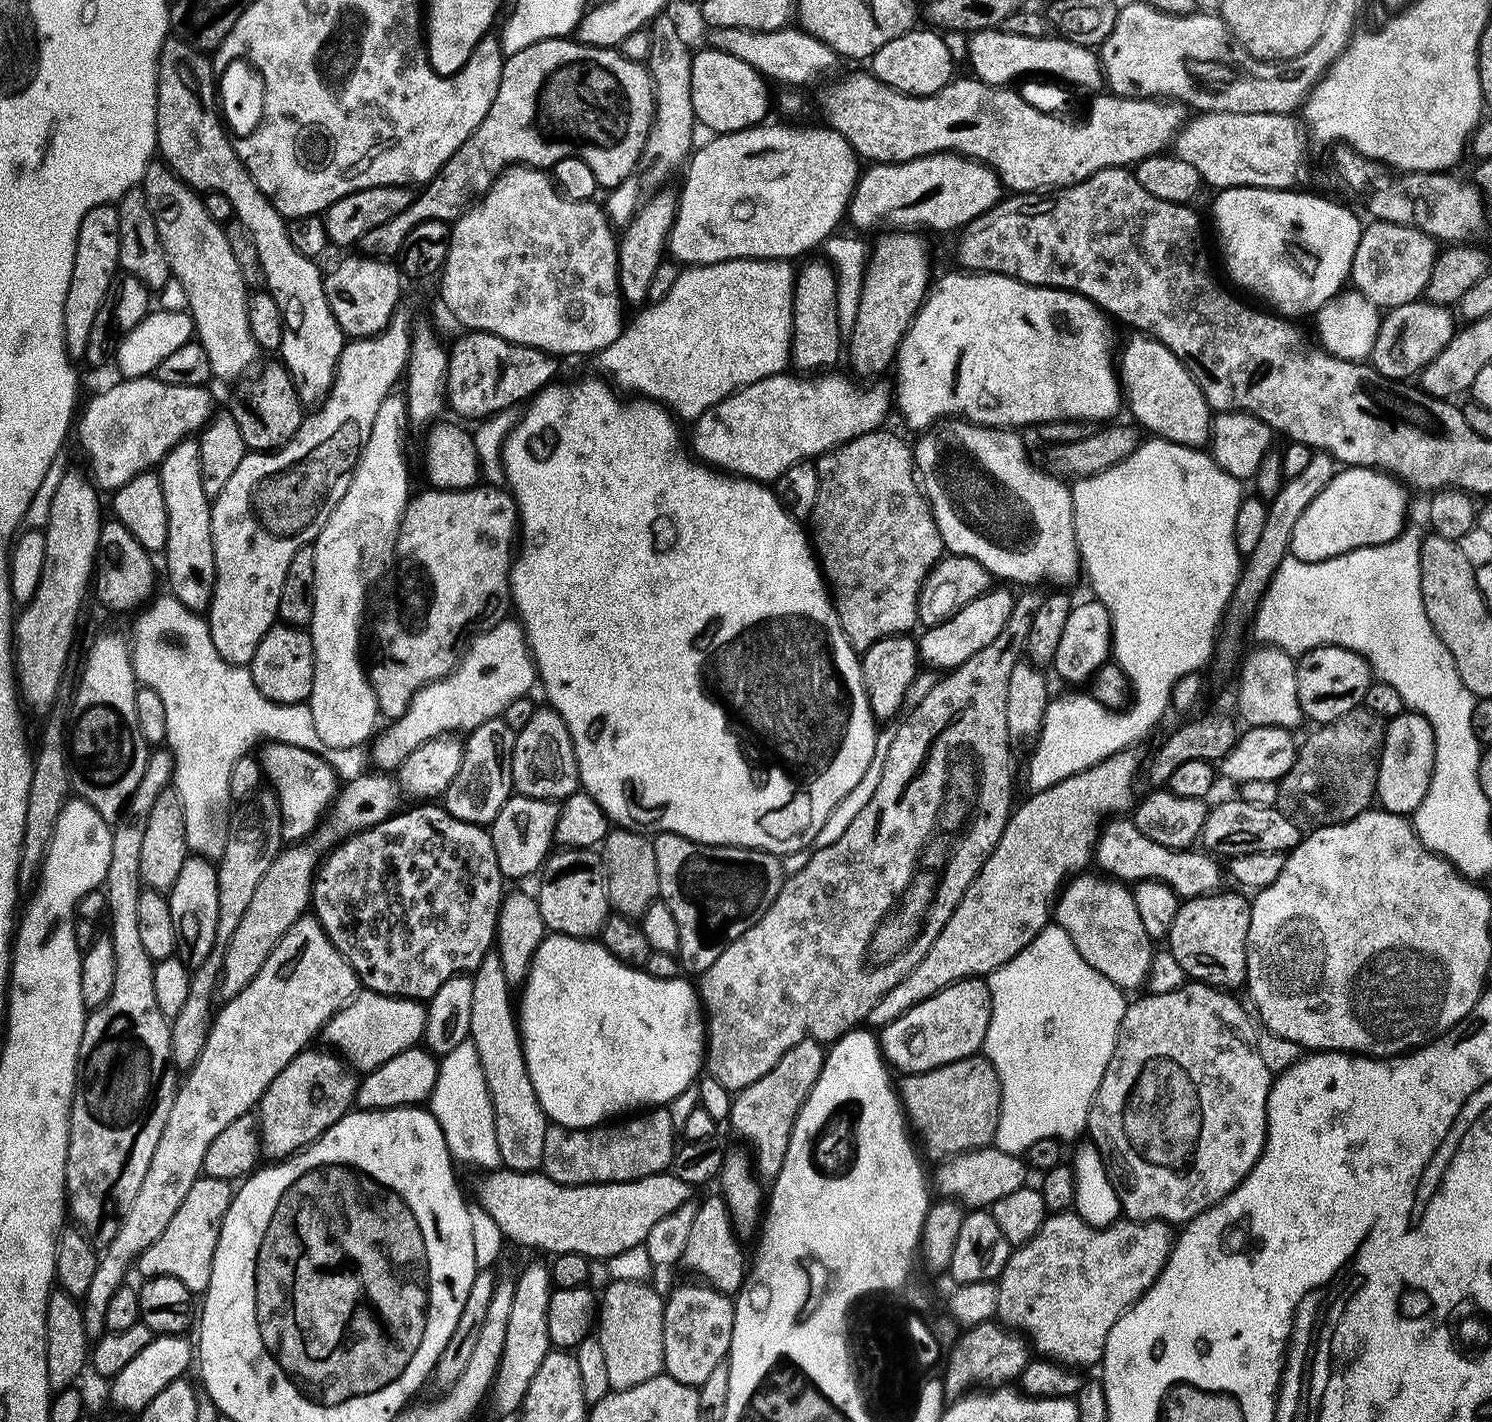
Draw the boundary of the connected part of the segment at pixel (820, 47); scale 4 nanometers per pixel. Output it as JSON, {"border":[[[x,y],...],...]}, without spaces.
{"border":[[[789,26],[779,28],[778,30],[766,30],[765,32],[742,30],[741,28],[713,28],[711,29],[710,35],[712,35],[712,40],[710,40],[711,47],[726,54],[734,54],[734,58],[742,58],[742,62],[754,66],[754,70],[758,70],[760,75],[769,81],[775,82],[777,80],[778,83],[784,84],[780,86],[808,84],[811,80],[816,80],[819,76],[826,75],[838,63],[836,51],[829,44],[822,42],[818,38],[814,38],[799,26]]]}

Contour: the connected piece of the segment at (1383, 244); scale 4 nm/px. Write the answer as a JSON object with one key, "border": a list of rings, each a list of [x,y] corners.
{"border":[[[1373,219],[1371,223],[1363,225],[1358,238],[1358,250],[1354,250],[1350,273],[1351,287],[1381,310],[1406,306],[1421,299],[1425,295],[1431,267],[1434,266],[1438,253],[1437,241],[1408,224],[1377,219]]]}

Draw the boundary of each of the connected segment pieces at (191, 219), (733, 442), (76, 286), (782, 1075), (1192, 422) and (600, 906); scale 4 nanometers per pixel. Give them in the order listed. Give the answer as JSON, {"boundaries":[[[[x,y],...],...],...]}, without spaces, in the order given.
{"boundaries":[[[[163,162],[149,164],[142,181],[146,194],[146,202],[150,202],[150,214],[154,214],[154,226],[158,226],[158,238],[162,242],[162,250],[166,250],[166,262],[170,266],[172,276],[182,282],[182,290],[186,290],[188,307],[192,318],[192,327],[198,337],[198,343],[206,352],[226,352],[228,338],[228,322],[236,322],[234,312],[236,302],[248,300],[249,289],[244,289],[244,272],[236,261],[236,252],[223,232],[221,221],[216,220],[206,210],[201,193],[193,190],[186,182],[182,182],[168,169]]],[[[828,370],[823,374],[781,374],[778,376],[767,376],[758,382],[754,382],[745,388],[739,388],[736,392],[731,392],[722,402],[718,402],[714,406],[710,406],[710,410],[706,410],[691,425],[692,428],[692,444],[690,440],[690,448],[694,453],[695,459],[703,462],[707,467],[713,470],[719,470],[725,474],[731,473],[733,476],[743,476],[745,480],[758,480],[761,482],[775,482],[782,474],[782,470],[790,470],[790,466],[794,466],[799,460],[812,460],[829,452],[831,448],[836,448],[839,444],[844,444],[847,440],[858,438],[867,432],[877,431],[881,427],[880,424],[888,416],[888,411],[894,408],[894,392],[891,387],[888,388],[884,382],[872,382],[867,386],[861,386],[855,379],[849,378],[847,375],[839,376],[836,370]]],[[[115,203],[94,206],[82,218],[82,226],[78,226],[78,238],[74,250],[74,274],[70,274],[70,290],[66,290],[66,306],[64,307],[64,345],[73,361],[85,359],[90,342],[90,330],[98,327],[96,319],[100,311],[105,311],[106,301],[109,299],[112,285],[118,276],[120,268],[120,247],[118,246],[118,210]]],[[[821,1041],[798,1042],[795,1046],[790,1046],[790,1050],[782,1054],[782,1058],[778,1058],[774,1070],[762,1074],[758,1082],[750,1082],[750,1086],[733,1095],[730,1125],[732,1124],[733,1130],[749,1144],[747,1147],[750,1149],[750,1159],[761,1181],[775,1180],[776,1175],[782,1170],[794,1122],[810,1090],[814,1090],[814,1082],[818,1082],[818,1074],[822,1074],[825,1055],[826,1048]]],[[[1132,334],[1124,349],[1121,352],[1119,349],[1118,375],[1126,408],[1132,411],[1131,419],[1141,429],[1144,427],[1153,437],[1169,440],[1182,448],[1203,449],[1209,443],[1213,409],[1208,407],[1198,382],[1194,382],[1186,366],[1162,342],[1151,336]]],[[[561,847],[544,861],[539,873],[540,889],[534,892],[547,931],[562,936],[592,938],[610,915],[604,862],[599,851]]]]}

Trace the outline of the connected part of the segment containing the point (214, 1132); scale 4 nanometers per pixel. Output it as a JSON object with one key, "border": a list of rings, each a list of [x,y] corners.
{"border":[[[305,914],[282,934],[282,938],[270,950],[266,962],[250,983],[237,996],[229,997],[224,1009],[215,1013],[208,1029],[208,1037],[202,1046],[202,1054],[191,1068],[187,1069],[185,1078],[176,1089],[176,1097],[170,1106],[170,1118],[166,1118],[166,1126],[162,1126],[162,1138],[158,1138],[158,1147],[154,1149],[154,1158],[150,1158],[150,1166],[146,1169],[146,1178],[142,1178],[142,1186],[138,1186],[138,1194],[134,1194],[134,1202],[130,1202],[130,1210],[122,1218],[118,1226],[118,1234],[114,1234],[114,1242],[99,1253],[98,1270],[94,1270],[94,1279],[90,1281],[90,1290],[82,1297],[86,1334],[89,1338],[99,1338],[106,1329],[106,1305],[114,1298],[114,1290],[125,1287],[129,1268],[136,1263],[136,1257],[146,1251],[149,1246],[166,1230],[170,1218],[182,1206],[190,1186],[199,1180],[204,1171],[206,1149],[234,1118],[249,1115],[259,1105],[262,1094],[274,1078],[294,1058],[313,1043],[312,1040],[321,1035],[324,1024],[339,1008],[351,1004],[357,992],[361,991],[360,979],[350,962],[330,942],[326,930],[315,915]]]}

